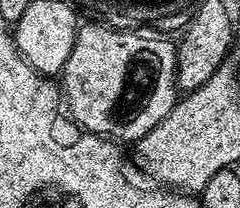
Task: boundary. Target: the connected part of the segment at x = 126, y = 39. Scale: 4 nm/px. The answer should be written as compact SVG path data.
M82 24L77 30L75 47L71 47L71 55L67 58L67 63L62 67L59 74L59 89L63 94L63 105L69 113L82 126L80 127L86 133L100 133L102 137L108 137L118 143L136 143L141 140L143 135L151 131L161 122L165 116L173 110L174 105L179 100L179 90L177 87L177 51L172 40L166 39L161 35L148 35L144 37L141 33L124 33L121 29L108 29L105 25L85 25Z

